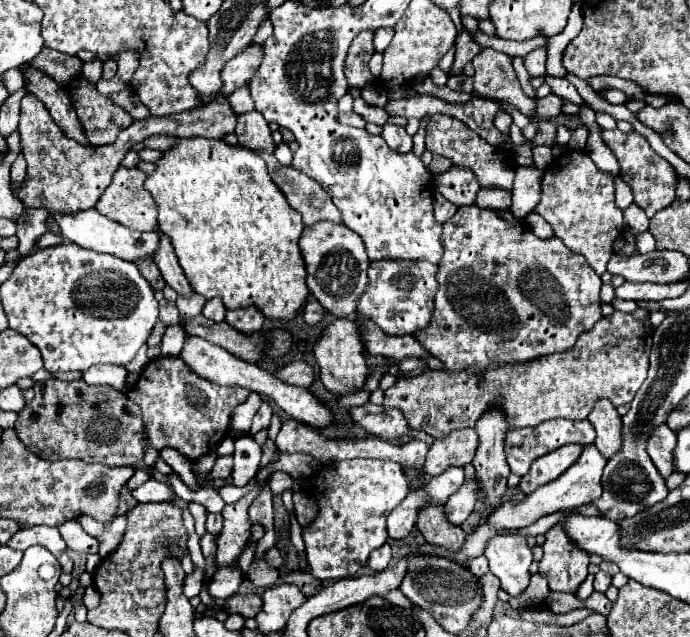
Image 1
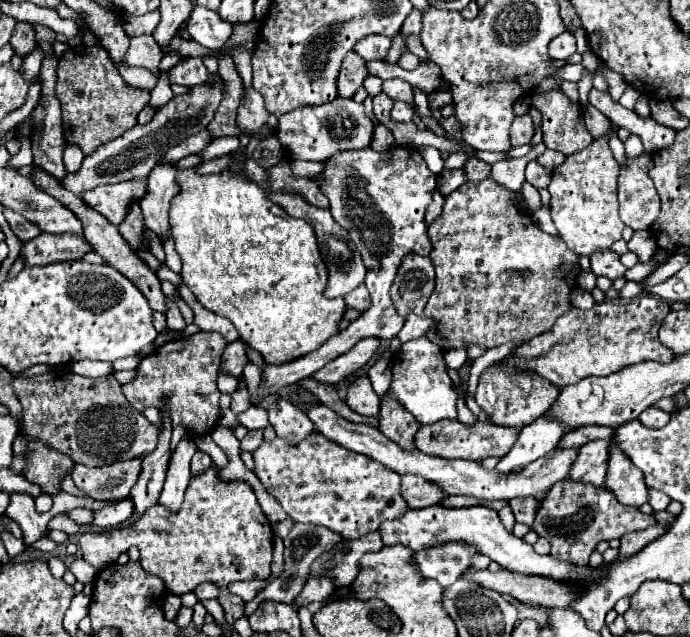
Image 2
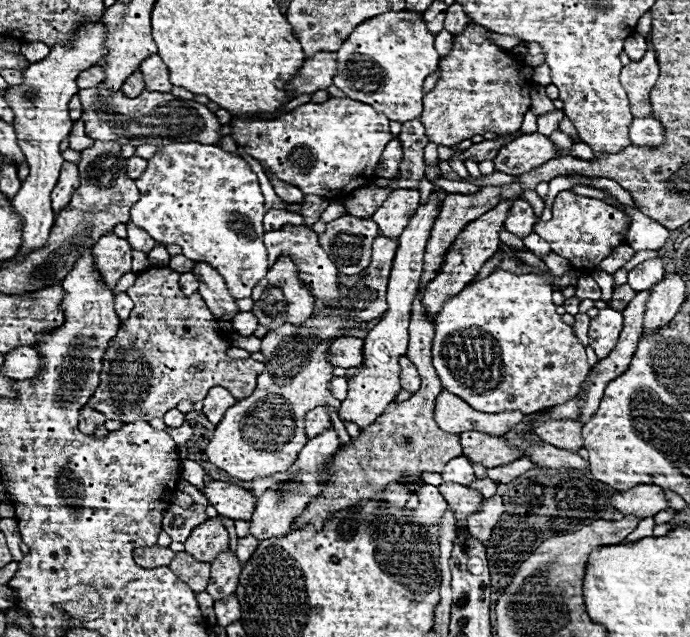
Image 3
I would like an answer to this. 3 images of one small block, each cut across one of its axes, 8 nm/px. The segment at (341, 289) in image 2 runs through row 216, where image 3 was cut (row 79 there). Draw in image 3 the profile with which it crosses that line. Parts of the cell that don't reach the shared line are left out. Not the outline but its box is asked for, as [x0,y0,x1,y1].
[286,52,338,94]

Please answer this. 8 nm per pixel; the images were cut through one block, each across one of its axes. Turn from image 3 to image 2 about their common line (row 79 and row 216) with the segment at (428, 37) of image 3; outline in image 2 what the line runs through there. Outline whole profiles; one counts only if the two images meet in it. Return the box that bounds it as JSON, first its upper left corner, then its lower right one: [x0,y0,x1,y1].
[252,146,436,404]

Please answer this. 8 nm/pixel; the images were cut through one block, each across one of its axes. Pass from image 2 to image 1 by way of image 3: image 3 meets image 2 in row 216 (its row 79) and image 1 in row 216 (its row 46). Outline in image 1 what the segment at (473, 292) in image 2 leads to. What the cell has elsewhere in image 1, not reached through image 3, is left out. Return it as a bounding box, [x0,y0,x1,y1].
[414,204,602,372]

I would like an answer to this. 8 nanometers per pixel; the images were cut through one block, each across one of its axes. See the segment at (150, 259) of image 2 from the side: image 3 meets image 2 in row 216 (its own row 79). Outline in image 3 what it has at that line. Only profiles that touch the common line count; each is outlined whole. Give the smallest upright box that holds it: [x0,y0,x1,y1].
[122,70,144,98]

